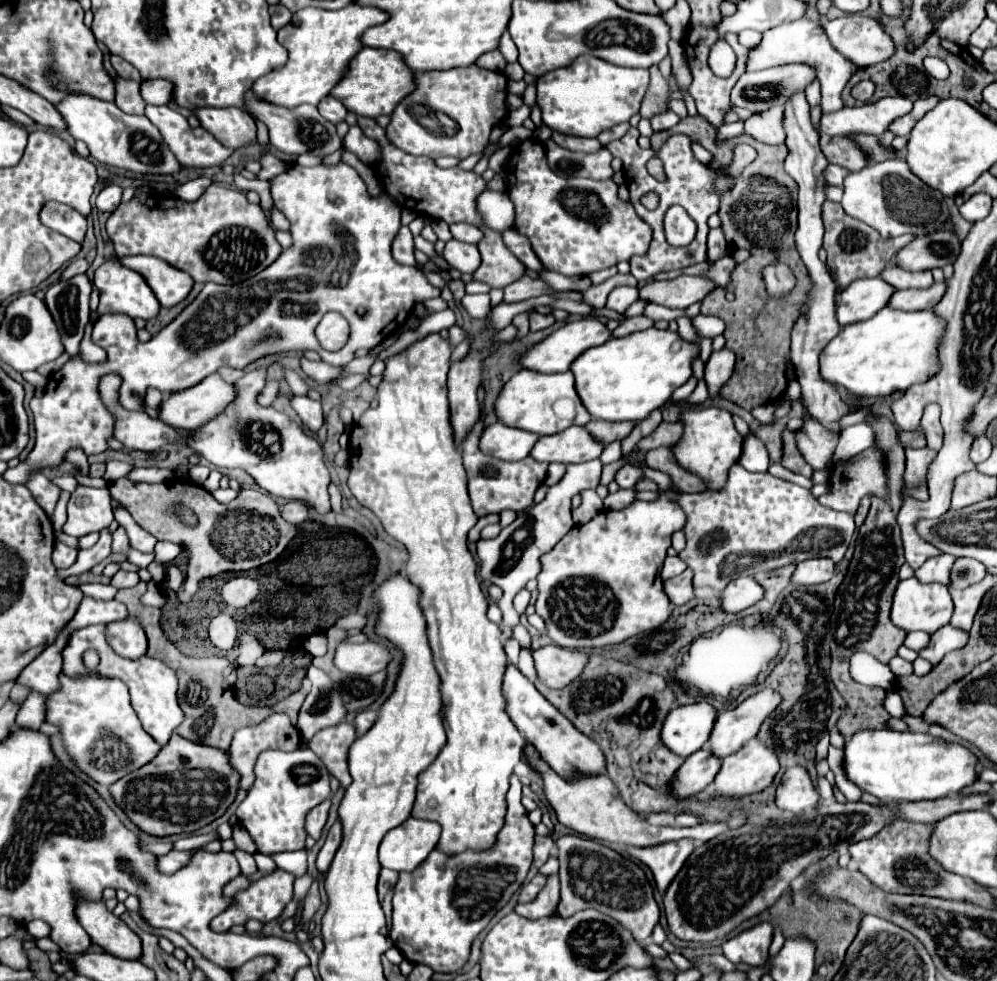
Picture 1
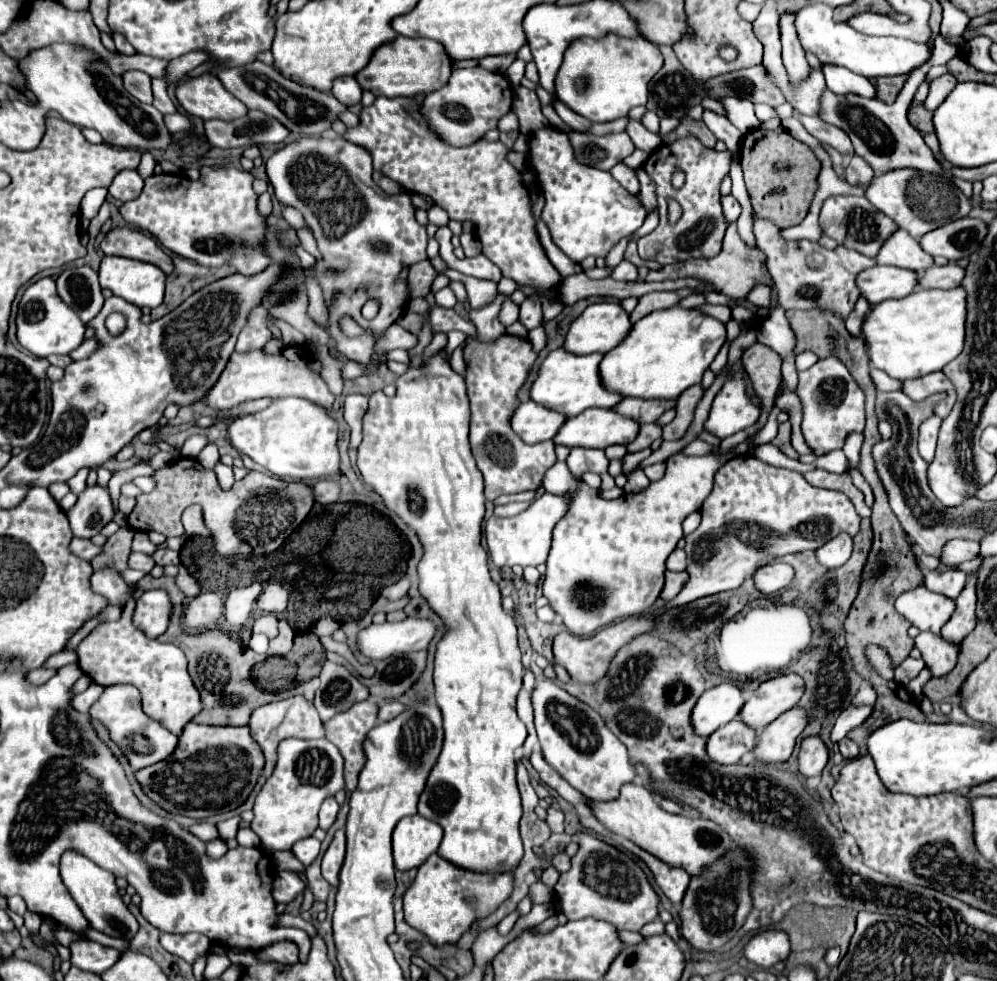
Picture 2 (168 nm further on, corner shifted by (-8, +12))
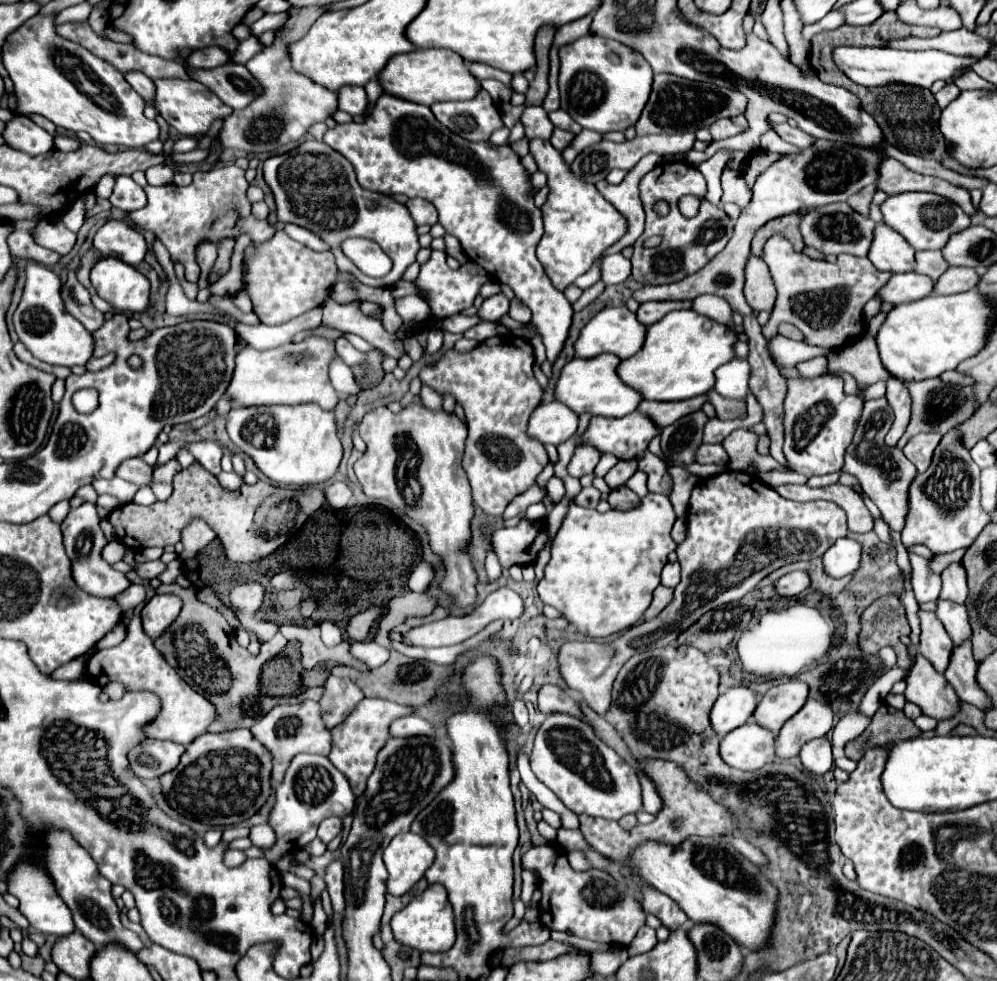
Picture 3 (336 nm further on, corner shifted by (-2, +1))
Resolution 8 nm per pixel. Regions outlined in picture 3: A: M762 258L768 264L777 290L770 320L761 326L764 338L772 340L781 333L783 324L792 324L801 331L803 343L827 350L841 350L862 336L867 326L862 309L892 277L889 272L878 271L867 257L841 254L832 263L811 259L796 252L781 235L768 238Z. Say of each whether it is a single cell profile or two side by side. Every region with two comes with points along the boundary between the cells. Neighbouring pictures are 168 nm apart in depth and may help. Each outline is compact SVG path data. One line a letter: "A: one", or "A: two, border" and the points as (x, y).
A: one

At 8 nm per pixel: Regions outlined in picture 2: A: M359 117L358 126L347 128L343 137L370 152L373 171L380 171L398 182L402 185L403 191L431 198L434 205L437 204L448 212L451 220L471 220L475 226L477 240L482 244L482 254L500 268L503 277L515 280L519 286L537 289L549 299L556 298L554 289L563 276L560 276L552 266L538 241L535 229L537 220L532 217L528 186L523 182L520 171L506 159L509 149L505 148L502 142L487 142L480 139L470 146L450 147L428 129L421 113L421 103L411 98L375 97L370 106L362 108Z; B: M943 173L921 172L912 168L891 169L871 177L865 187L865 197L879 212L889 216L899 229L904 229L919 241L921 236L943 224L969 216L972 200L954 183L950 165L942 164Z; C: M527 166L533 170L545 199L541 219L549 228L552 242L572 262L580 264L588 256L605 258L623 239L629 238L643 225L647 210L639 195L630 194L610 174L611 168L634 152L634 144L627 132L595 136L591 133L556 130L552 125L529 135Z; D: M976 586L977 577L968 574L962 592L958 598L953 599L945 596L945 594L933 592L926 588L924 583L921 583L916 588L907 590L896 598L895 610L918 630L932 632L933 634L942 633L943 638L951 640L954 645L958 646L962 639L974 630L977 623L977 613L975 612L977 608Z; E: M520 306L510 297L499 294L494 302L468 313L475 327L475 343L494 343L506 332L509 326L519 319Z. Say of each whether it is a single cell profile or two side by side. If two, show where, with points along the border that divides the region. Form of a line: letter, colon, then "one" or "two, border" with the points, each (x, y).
A: one
B: one
C: two, border (567, 133), (573, 156), (580, 163), (608, 171)
D: two, border (955, 599), (953, 614), (945, 622), (941, 632)
E: two, border (505, 297), (497, 313), (498, 320), (504, 326)

